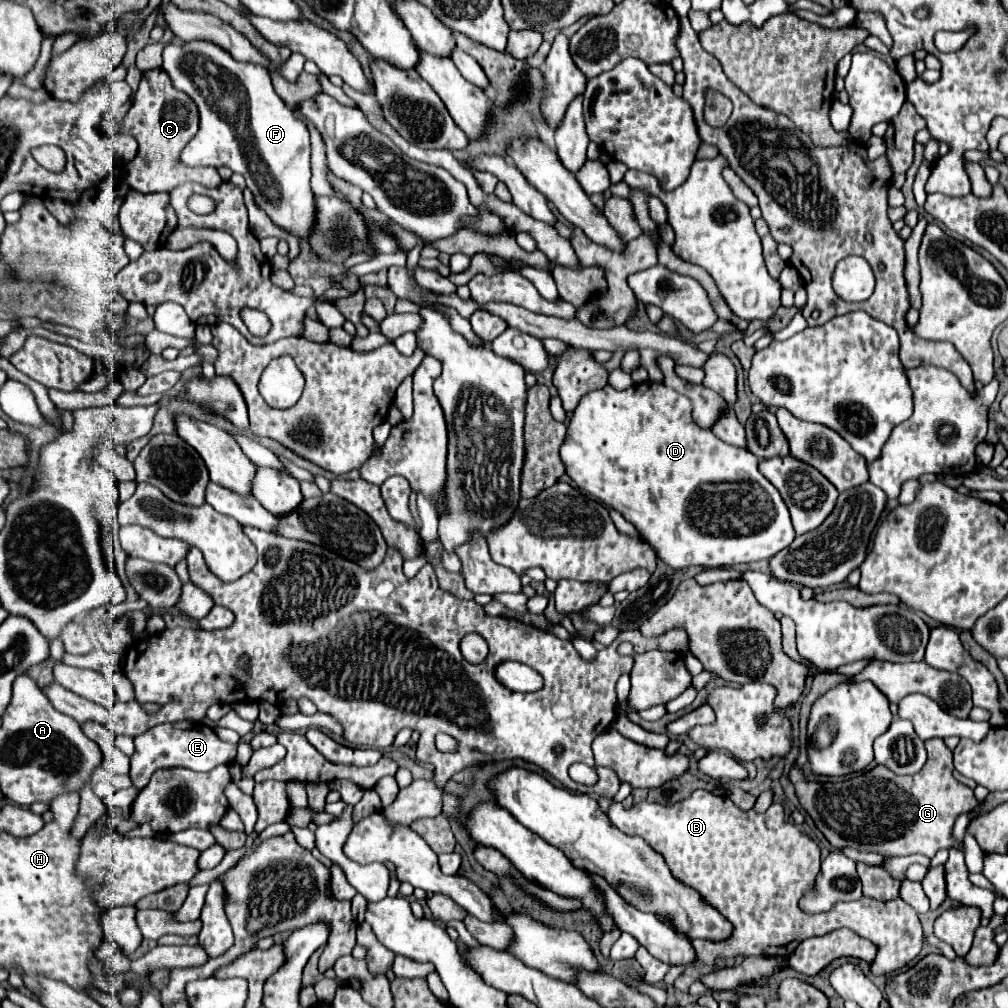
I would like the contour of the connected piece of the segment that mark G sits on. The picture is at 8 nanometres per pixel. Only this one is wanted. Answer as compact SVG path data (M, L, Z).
M940 738L926 740L928 760L918 774L912 776L896 776L884 766L876 766L868 772L856 772L852 776L830 780L830 782L804 782L802 770L796 766L790 770L790 782L796 786L796 796L802 808L810 814L816 828L826 836L826 840L834 848L856 848L860 852L878 852L884 856L910 856L910 854L924 854L932 858L938 850L956 848L964 852L964 844L952 836L954 822L960 814L972 812L980 802L974 798L974 790L964 786L952 776L952 750Z

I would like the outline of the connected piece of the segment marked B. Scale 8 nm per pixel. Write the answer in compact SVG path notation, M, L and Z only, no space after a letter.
M696 790L690 798L676 802L672 806L662 804L650 804L642 802L632 806L630 810L624 810L622 804L612 802L608 808L610 822L630 836L642 836L650 848L654 848L658 854L664 856L668 862L668 868L676 880L682 884L694 888L706 904L716 908L732 926L732 934L728 940L712 942L712 940L690 940L696 950L696 960L690 964L694 968L712 968L716 960L736 958L736 956L778 956L786 958L792 954L792 950L798 948L798 944L806 938L824 936L838 928L850 928L862 938L868 938L876 944L878 954L870 964L870 972L874 976L888 976L900 968L904 968L908 962L912 962L920 950L922 950L922 924L916 916L916 912L902 900L890 900L890 902L878 902L868 900L862 896L856 902L844 902L836 904L832 912L808 916L800 910L798 900L802 894L814 884L814 878L818 874L820 866L820 848L818 844L804 832L800 832L794 824L784 820L784 806L772 804L766 812L756 810L740 810L728 796L714 796L708 790Z

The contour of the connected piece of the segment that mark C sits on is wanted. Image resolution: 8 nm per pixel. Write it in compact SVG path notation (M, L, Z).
M154 68L142 74L136 98L124 118L122 132L128 132L138 142L138 154L126 166L126 182L142 194L170 192L176 184L200 182L208 188L216 188L222 182L218 172L206 172L206 168L188 168L180 164L180 152L198 132L198 108L184 94L172 88L168 74L162 68Z

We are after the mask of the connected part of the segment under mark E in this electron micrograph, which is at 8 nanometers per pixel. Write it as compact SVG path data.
M178 722L178 724L156 724L148 732L134 738L134 754L130 756L130 778L132 784L142 790L150 776L162 768L188 768L194 772L210 772L220 764L228 764L236 758L236 746L222 742L212 728L196 722Z

